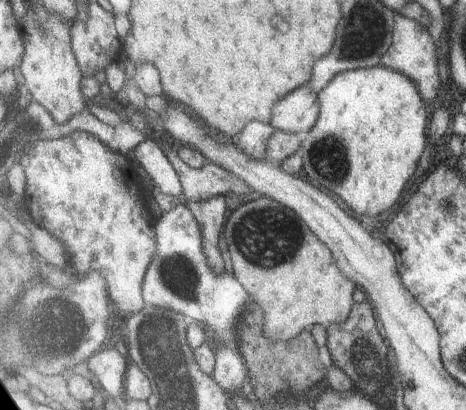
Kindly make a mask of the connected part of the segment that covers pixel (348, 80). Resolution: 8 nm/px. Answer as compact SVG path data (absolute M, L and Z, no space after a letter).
M379 64L375 68L361 68L339 74L329 82L325 90L319 92L319 98L323 106L321 118L317 126L303 136L303 148L301 148L305 160L305 172L311 178L311 182L313 184L317 182L319 188L337 194L359 216L379 216L385 210L397 206L427 146L429 106L425 104L419 86L403 72Z

